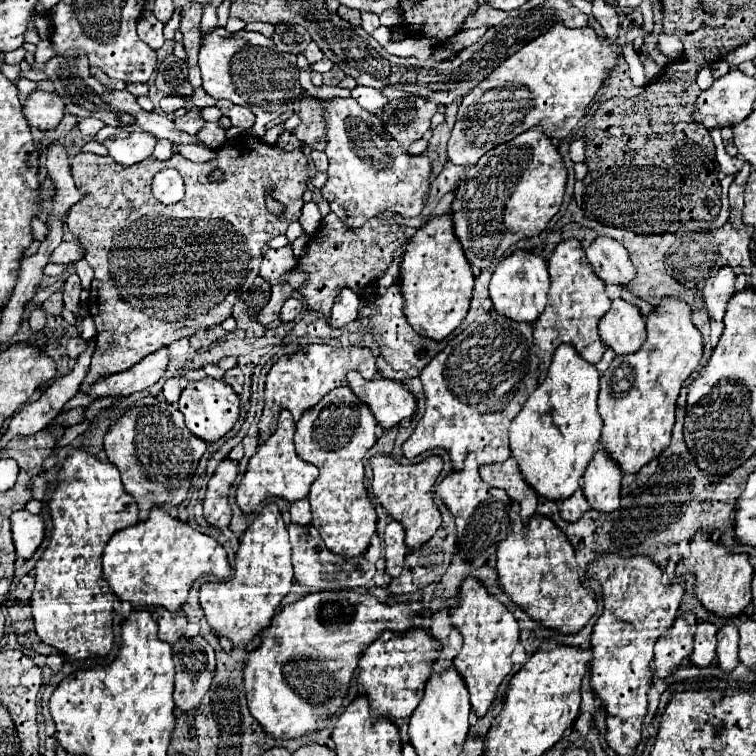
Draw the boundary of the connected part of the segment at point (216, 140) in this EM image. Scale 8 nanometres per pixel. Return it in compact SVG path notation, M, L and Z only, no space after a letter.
M208 122L200 132L198 132L198 138L200 140L204 140L204 144L208 144L208 146L212 146L212 148L220 148L220 144L224 144L226 142L226 138L224 138L224 126L220 124L220 122Z

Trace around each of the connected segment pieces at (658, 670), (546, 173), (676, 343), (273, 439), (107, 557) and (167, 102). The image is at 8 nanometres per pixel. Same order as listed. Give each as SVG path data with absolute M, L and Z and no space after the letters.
M684 612L674 620L672 628L668 628L666 636L660 638L654 648L654 662L652 662L654 678L666 680L668 676L672 676L674 670L686 664L684 660L688 660L692 654L692 640L696 626L698 626L696 616L690 612Z
M530 128L518 134L514 140L492 148L478 160L478 164L468 168L466 178L456 188L450 212L452 212L454 234L462 244L462 250L472 266L474 276L496 264L508 252L508 248L518 240L538 236L548 226L550 218L560 210L564 198L564 186L566 186L566 168L562 156L552 144L552 140L540 128Z
M664 298L660 306L646 318L648 338L644 346L628 356L616 356L610 368L600 378L598 392L598 414L602 418L602 438L600 444L606 454L620 466L626 474L636 474L644 464L658 458L670 444L672 426L674 426L674 408L676 398L682 388L682 382L696 370L702 358L702 336L690 320L690 306L680 300Z
M282 412L278 418L276 432L258 448L252 456L248 470L236 490L236 504L244 514L252 514L264 500L268 498L284 498L288 502L296 502L308 496L312 482L318 478L318 468L314 464L304 462L294 450L294 420L290 412Z
M158 506L146 522L116 532L106 544L102 562L106 582L120 600L140 606L162 606L170 612L184 606L192 584L200 576L214 574L226 580L232 572L224 548L214 538L192 530L190 524L172 518Z
M166 96L160 100L160 110L166 114L172 114L178 108L184 108L186 102L188 102L188 98L182 98L182 96Z

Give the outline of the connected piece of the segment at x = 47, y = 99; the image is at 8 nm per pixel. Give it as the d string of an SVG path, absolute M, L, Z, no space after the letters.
M34 90L22 104L22 112L30 126L38 130L52 130L64 116L64 102L56 92Z

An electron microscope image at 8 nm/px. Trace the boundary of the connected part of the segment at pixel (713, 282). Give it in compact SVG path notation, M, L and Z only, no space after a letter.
M726 266L716 270L702 288L702 298L706 302L706 310L708 316L716 322L722 322L724 312L726 312L726 304L730 300L730 296L734 296L734 272Z

